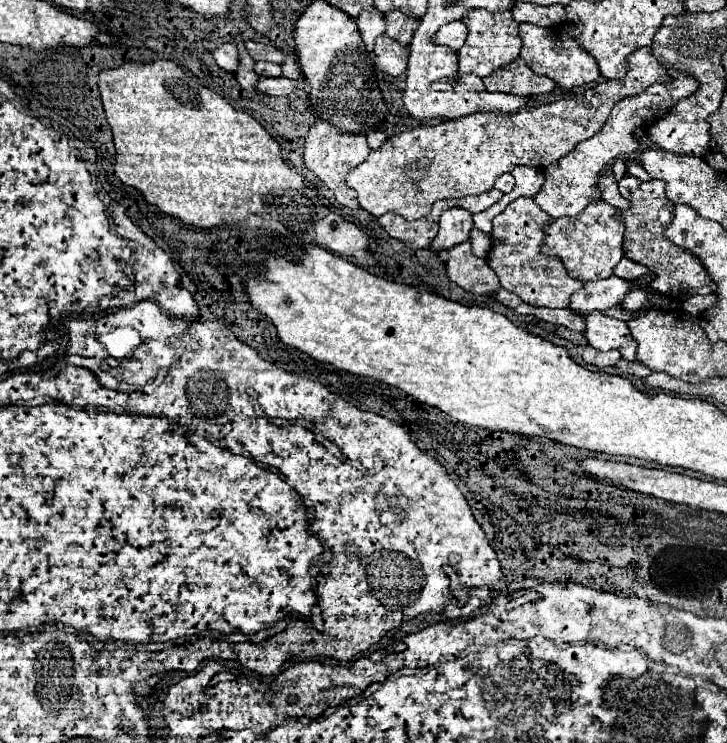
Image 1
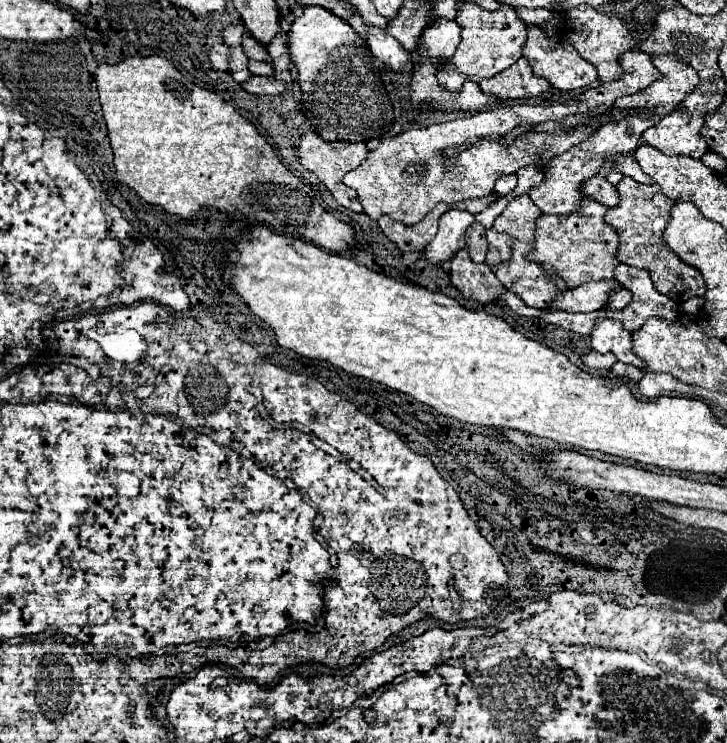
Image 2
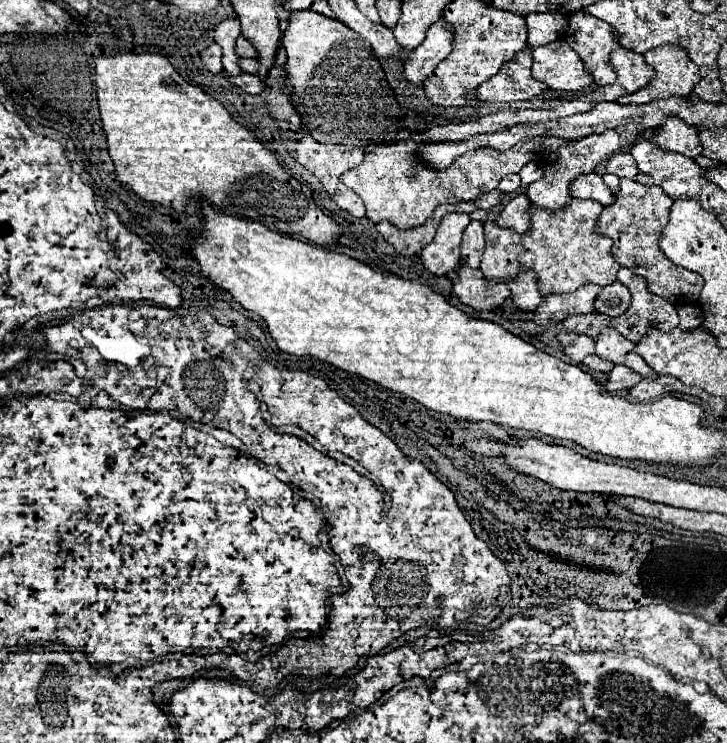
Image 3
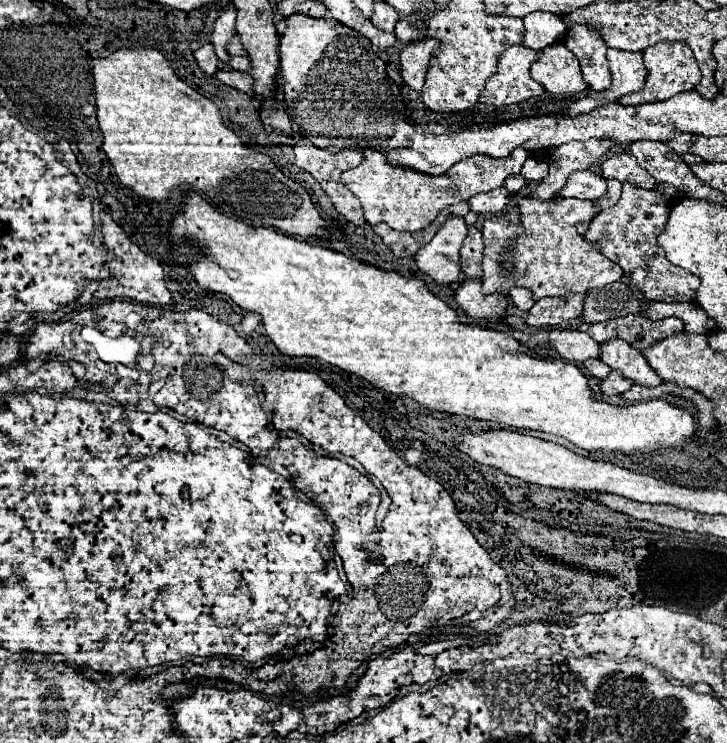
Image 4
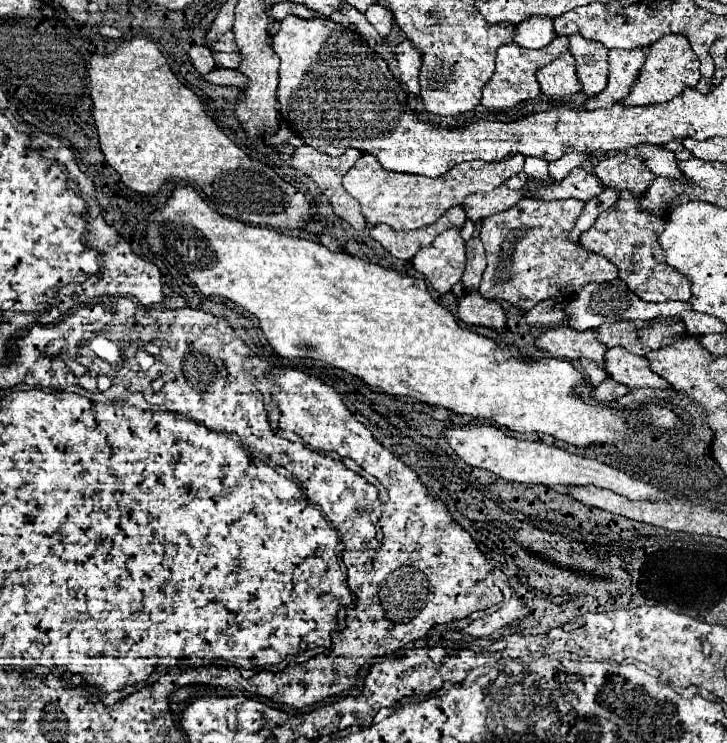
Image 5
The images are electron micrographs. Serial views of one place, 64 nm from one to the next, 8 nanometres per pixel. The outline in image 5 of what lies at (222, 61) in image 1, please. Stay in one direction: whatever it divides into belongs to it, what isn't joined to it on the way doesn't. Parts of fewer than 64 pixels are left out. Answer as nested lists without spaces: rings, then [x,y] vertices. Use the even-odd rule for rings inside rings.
[[[192,46],[188,50],[188,56],[190,56],[190,62],[192,66],[200,72],[200,74],[206,74],[210,72],[216,64],[214,64],[214,58],[212,58],[212,52],[208,46]]]

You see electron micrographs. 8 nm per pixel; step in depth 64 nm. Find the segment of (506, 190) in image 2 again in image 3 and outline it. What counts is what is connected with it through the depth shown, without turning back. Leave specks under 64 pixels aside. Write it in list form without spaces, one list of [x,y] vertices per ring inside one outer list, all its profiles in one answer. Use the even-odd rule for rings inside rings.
[[[508,174],[508,176],[504,176],[502,180],[500,180],[500,190],[504,192],[504,194],[512,194],[512,192],[516,192],[518,188],[520,188],[520,176],[518,174]]]

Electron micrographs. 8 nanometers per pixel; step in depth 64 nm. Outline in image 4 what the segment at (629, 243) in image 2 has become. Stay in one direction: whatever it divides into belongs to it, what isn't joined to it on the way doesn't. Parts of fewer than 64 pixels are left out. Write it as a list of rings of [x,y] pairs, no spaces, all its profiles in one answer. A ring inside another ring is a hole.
[[[622,184],[622,196],[620,196],[620,200],[612,208],[602,210],[590,222],[590,228],[586,230],[584,238],[590,244],[600,246],[600,250],[604,252],[604,256],[608,256],[612,262],[616,262],[624,270],[624,274],[628,274],[630,282],[644,294],[646,300],[656,300],[656,302],[694,302],[696,288],[700,286],[700,278],[692,276],[690,272],[684,272],[682,268],[678,268],[674,264],[670,264],[666,260],[666,256],[664,256],[664,250],[656,242],[656,238],[660,236],[660,232],[664,232],[664,228],[666,228],[668,214],[670,214],[670,208],[668,208],[668,204],[664,204],[664,198],[658,192],[654,192],[654,190],[642,190],[642,188],[636,188],[632,184]]]

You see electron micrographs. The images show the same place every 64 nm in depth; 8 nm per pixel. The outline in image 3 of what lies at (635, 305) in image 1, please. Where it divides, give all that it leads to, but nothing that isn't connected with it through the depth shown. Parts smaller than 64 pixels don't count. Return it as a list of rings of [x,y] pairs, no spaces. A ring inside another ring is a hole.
[[[614,282],[610,286],[604,286],[596,296],[594,312],[616,318],[628,310],[628,298],[630,298],[630,292],[624,284]]]

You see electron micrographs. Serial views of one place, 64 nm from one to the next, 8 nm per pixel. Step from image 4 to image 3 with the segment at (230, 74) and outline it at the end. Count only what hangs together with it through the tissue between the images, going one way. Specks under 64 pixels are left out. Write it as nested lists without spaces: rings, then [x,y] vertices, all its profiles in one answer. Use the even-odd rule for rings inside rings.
[[[236,74],[236,76],[228,76],[230,84],[242,88],[248,94],[260,94],[266,90],[264,80],[260,80],[256,74]]]

